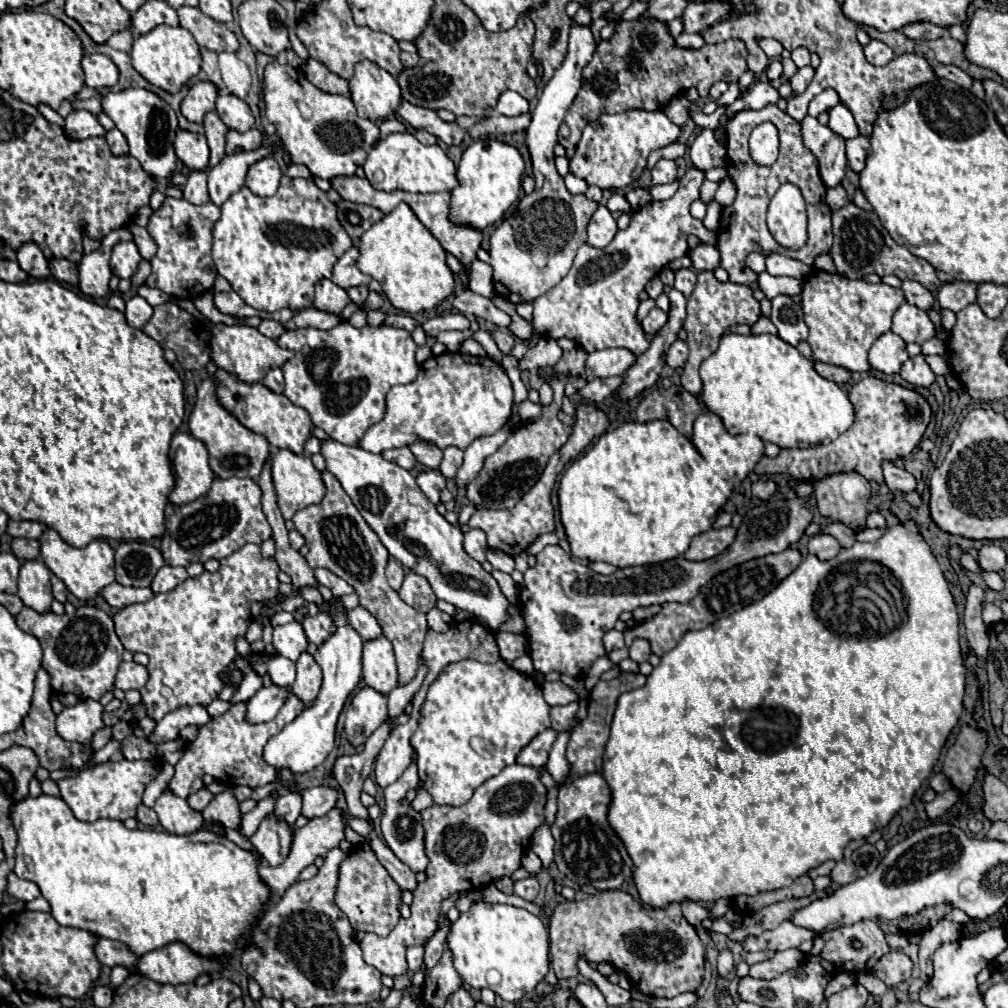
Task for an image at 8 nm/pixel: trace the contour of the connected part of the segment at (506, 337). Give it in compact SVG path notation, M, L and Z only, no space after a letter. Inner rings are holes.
M495 330L495 332L491 332L491 336L495 338L499 350L501 350L505 356L509 356L511 350L513 350L513 346L515 346L515 338L513 338L513 334L511 334L511 332L505 334L505 332L501 332L501 330Z

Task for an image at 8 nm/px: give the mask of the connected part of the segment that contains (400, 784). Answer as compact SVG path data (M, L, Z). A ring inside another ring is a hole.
M411 764L395 784L389 784L389 786L383 790L383 796L385 796L385 810L383 810L383 814L381 814L381 832L383 832L383 838L385 838L387 846L393 850L393 854L395 854L403 864L407 864L413 872L423 872L423 870L427 870L429 858L427 858L427 854L425 854L425 828L423 828L421 812L417 812L411 804L405 804L407 792L409 792L413 786L417 786L417 784L419 784L417 768L415 768L415 764Z

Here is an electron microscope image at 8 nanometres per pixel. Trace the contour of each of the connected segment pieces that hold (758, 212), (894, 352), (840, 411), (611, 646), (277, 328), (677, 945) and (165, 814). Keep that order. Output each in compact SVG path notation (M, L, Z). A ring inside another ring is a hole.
M767 106L763 110L739 112L739 114L735 114L733 120L727 122L727 174L733 180L733 184L737 186L737 198L729 208L723 208L723 212L721 212L717 250L721 254L721 266L729 272L731 282L749 286L757 280L757 274L745 266L745 256L749 252L761 252L761 254L781 252L789 258L801 260L807 266L811 266L817 254L827 252L831 248L831 242L833 242L833 238L831 238L831 210L825 202L827 188L823 186L823 182L819 178L817 160L815 160L813 152L809 148L805 148L805 144L803 144L801 124L795 122L787 112L781 112L777 106ZM763 122L771 122L779 130L779 158L773 166L761 166L749 154L749 144L747 144L749 134L753 132L755 126L759 126ZM785 182L795 184L807 202L809 238L807 238L807 244L797 248L797 250L791 250L791 248L777 244L767 228L767 222L765 222L767 204L769 204L771 196L775 196L779 186Z
M885 332L875 340L875 344L869 350L869 364L875 370L881 370L885 374L897 374L901 366L909 360L909 354L905 350L905 342L895 332Z
M725 334L719 340L719 348L701 364L703 378L703 402L715 412L731 434L757 434L765 442L773 442L781 448L809 448L817 444L829 444L843 434L855 420L853 404L849 396L831 380L817 374L813 360L805 358L795 346L779 340L773 334Z
M609 630L605 636L603 636L603 646L607 652L611 650L617 650L617 648L623 648L623 634L617 632L617 630Z
M263 320L263 322L259 324L259 332L261 332L263 336L267 336L267 338L277 340L277 338L285 332L285 328L283 328L279 322L273 322L273 320Z
M623 890L597 892L597 894L593 894L593 896L585 898L585 900L573 900L573 902L565 900L565 902L561 902L561 904L555 908L555 912L553 912L553 916L551 916L551 922L549 922L549 942L553 942L553 970L555 970L555 974L557 974L559 980L561 980L561 978L577 976L575 960L577 960L579 954L585 954L587 960L589 960L589 962L595 962L595 964L599 964L599 962L609 962L609 964L613 964L617 970L621 970L621 972L625 972L625 974L629 976L629 980L631 980L631 984L633 984L635 988L639 988L641 992L645 992L645 994L649 994L649 996L655 996L655 998L675 998L675 996L679 996L679 994L683 994L683 992L695 992L695 990L701 986L701 980L703 980L703 970L705 970L705 944L703 944L701 938L697 936L695 928L683 918L681 908L679 908L677 902L673 902L673 904L669 904L669 906L665 906L665 908L651 908L651 906L641 904L641 902L635 900L629 892L623 892Z
M169 788L163 790L153 808L157 812L159 824L171 834L193 834L205 822L201 812L193 810L185 798L179 798Z

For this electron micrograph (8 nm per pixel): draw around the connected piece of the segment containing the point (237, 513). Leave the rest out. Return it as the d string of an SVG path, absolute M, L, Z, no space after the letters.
M215 478L211 490L189 502L183 506L175 506L175 504L167 504L165 508L165 534L161 538L161 554L165 558L165 564L169 566L189 566L193 562L207 562L211 558L221 560L229 554L233 554L235 550L239 550L241 546L253 542L253 544L261 544L263 540L271 538L271 526L267 524L263 510L261 510L261 488L257 482L253 482L251 478Z

